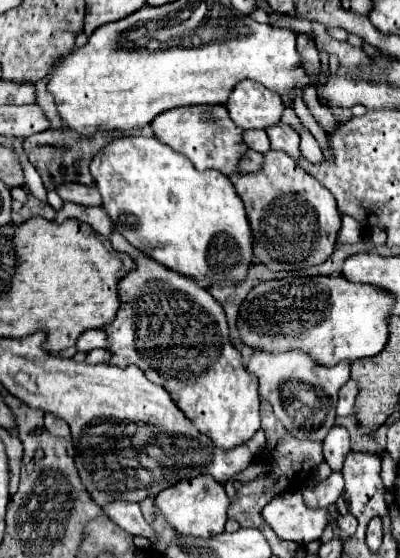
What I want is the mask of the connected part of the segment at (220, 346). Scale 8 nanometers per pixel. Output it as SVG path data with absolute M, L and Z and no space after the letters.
M112 229L112 235L108 239L116 251L128 253L136 263L136 269L118 283L120 309L114 321L102 327L108 335L108 345L104 347L110 353L108 363L116 367L128 367L132 363L138 365L150 381L160 383L168 389L184 415L188 415L196 429L204 431L216 447L228 451L242 443L248 443L248 439L252 439L252 435L260 429L258 381L252 373L246 371L240 351L230 343L222 305L200 283L158 265L142 251L134 249L116 229Z

